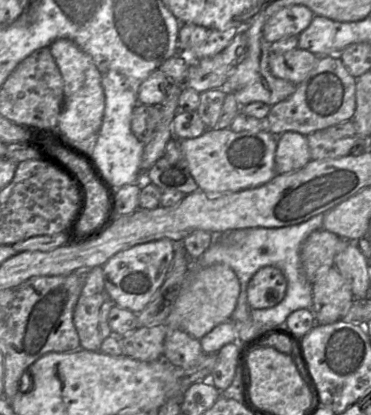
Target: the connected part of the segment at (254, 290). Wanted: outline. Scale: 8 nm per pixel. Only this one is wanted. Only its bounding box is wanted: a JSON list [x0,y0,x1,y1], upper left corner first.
[247,266,287,309]

